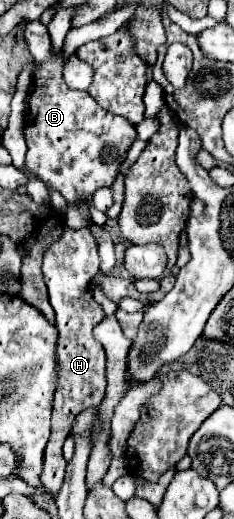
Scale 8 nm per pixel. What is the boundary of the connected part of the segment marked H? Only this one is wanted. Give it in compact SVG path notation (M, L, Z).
M65 226L63 236L45 252L43 256L43 274L47 278L49 300L55 310L55 328L59 332L55 360L59 362L57 374L57 390L55 390L55 406L53 406L53 420L51 420L51 436L45 448L45 462L41 480L49 488L51 494L57 494L63 478L67 460L63 458L63 442L67 432L75 422L75 416L81 410L95 408L101 404L107 388L107 358L103 346L93 338L93 326L103 320L103 308L91 296L91 278L99 272L99 254L97 244L89 230L73 230Z

